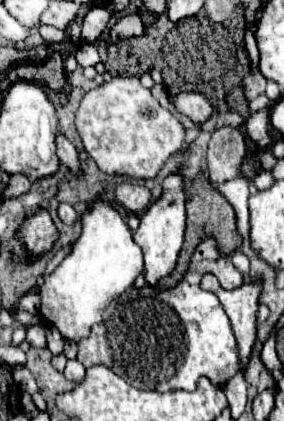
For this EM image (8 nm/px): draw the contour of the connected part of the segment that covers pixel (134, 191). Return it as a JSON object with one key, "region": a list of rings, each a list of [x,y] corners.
{"region":[[[122,183],[116,187],[116,201],[136,213],[136,215],[142,215],[144,209],[150,205],[150,199],[152,199],[152,193],[150,189],[146,189],[144,185],[134,185],[134,183]]]}

